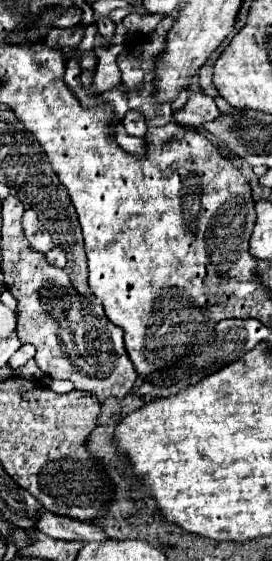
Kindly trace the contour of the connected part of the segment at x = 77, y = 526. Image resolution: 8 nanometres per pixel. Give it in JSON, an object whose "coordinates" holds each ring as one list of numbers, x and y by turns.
{"coordinates":[[49,511,41,513,41,517,37,521,37,529,47,533,53,539,63,539,63,541,89,543,89,541,107,541,109,539,103,533,103,529,97,529,97,525,93,525,93,523,83,523,83,521,61,517,61,515,55,515]]}

